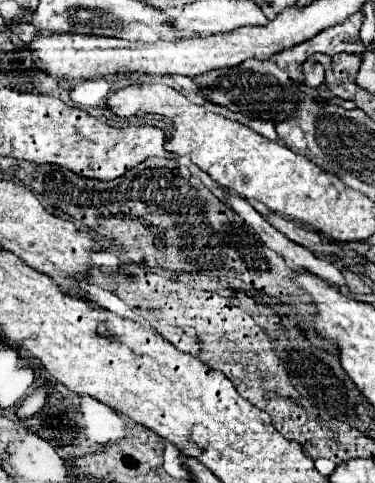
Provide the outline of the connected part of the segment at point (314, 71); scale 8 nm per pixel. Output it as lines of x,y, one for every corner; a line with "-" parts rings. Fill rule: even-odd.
312,58
307,59
303,64
305,76
307,76
307,90
315,90
325,82
325,71
321,64
315,62

